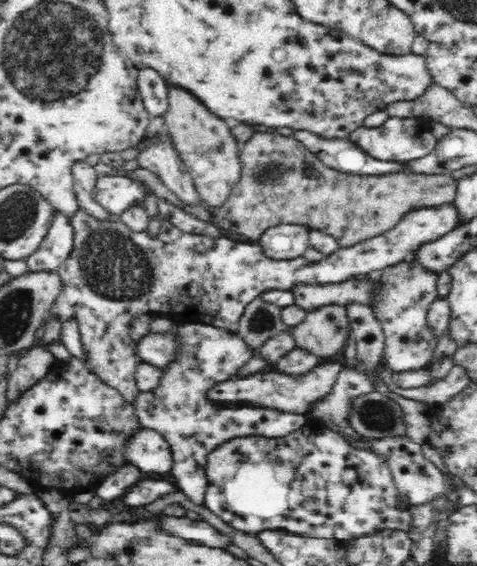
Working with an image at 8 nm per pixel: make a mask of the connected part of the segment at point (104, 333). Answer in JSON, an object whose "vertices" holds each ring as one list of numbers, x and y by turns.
{"vertices":[[442,203,441,205,438,205,435,207,414,207,412,210,406,211,398,219,398,222,395,223,395,225,393,227,391,227,390,230,387,230,386,232,384,232,384,234,382,234,378,237,372,237,372,238,367,238,366,240,363,240,363,241,358,241,356,244,353,244,352,246,345,246,345,247,339,246,334,252,327,254,319,262,311,263,311,262,306,261,304,259,303,255,300,257,293,258,292,260,278,260,275,258,270,258,268,255,265,254,263,248,257,242,252,242,250,240,248,240,246,242,237,242,232,235,224,234,224,235,220,235,220,237,218,237,218,238,212,238,212,237,209,237,208,235,205,235,205,234,199,235,199,234,190,234,187,232,182,232,177,226,174,226,170,221,163,220,163,219,162,219,162,224,160,226,159,232,155,237,152,237,150,234,148,234,148,232,132,232,126,225,122,224,122,222,120,222,115,217,113,217,113,219,109,219,109,220,96,220,93,216,86,214,86,211,82,210,80,208,75,210,75,213,70,217,70,222,72,223,72,226,74,227,73,249,72,249,72,252,70,253,70,256,56,270,56,272,59,274,59,277,61,278,61,291,60,291,60,294,56,297,56,300,54,300,54,302,50,305,50,308,47,310,46,320,44,320,44,322,42,322,42,325,40,325,36,329,35,338,44,338,45,322,47,321,48,317,55,318,58,322,62,322,62,323,64,323,66,321,75,321,75,323,77,324,77,327,79,328,81,337,82,337,82,344,84,344,84,351,86,351,86,353,88,353,88,364,85,364,86,368,88,368,88,370,94,372,94,374,98,375,98,377,105,384,108,384,110,387,113,387,115,390,118,390,122,394,122,397,126,401,131,402,131,403,134,402,134,398,136,398,138,396,138,394,140,394,140,390,137,388,137,383,135,380,135,370,136,370,137,364,140,361,140,358,136,354,136,350,137,350,136,341,132,340,132,338,129,337,129,332,128,332,129,320,134,315,142,314,142,313,154,313,154,314,159,314,159,316,164,316,166,318,172,319,172,320,176,321,177,324,180,324,182,322,199,322,199,323,209,324,209,325,227,330,230,333,236,333,238,330,240,318,241,318,242,314,244,314,246,306,248,306,250,304,250,302,252,302,254,299,256,299,262,291,267,291,267,290,272,290,272,289,280,289,280,290,288,291,291,286,294,286,298,282,327,283,327,282,343,281,343,280,346,280,348,277,353,277,356,275,376,274,376,273,381,272,386,267,391,267,392,265,396,265,398,263,402,263,402,262,407,261,408,258,410,259,410,254,413,254,415,252,415,250,421,244,424,244,425,242,430,242,430,241,433,241,434,239,440,238,443,234,450,232,452,229,455,229,458,225,460,225,458,222,458,219,457,219,457,212,456,212,456,209,454,208,453,203]]}

